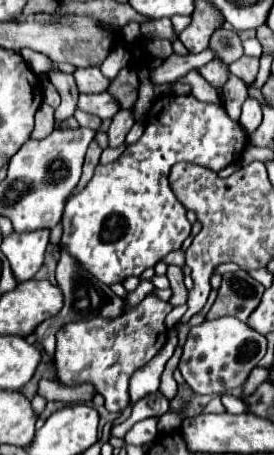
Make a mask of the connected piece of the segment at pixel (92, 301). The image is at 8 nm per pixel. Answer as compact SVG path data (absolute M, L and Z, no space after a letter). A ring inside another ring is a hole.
M59 222L55 226L55 230L51 230L51 242L59 246L59 262L57 262L57 272L55 272L55 278L57 278L57 286L61 288L63 292L63 308L59 310L59 314L55 314L53 318L47 318L43 320L35 330L33 330L33 336L37 338L37 342L41 344L43 352L51 358L49 362L49 372L53 372L53 380L57 382L57 374L55 374L55 334L69 322L81 322L81 320L91 320L91 318L119 318L123 316L123 298L115 296L111 288L107 288L103 282L99 282L93 274L89 274L61 244L61 236L63 236L63 222ZM109 292L109 298L105 298L105 294Z

